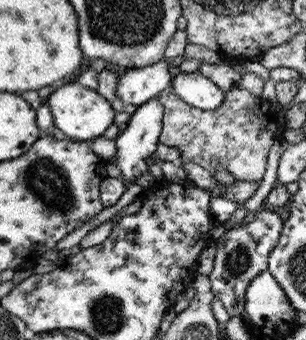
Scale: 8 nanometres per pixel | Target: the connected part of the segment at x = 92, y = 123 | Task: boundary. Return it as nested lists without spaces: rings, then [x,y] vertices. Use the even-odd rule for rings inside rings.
[[[78,82],[58,83],[46,102],[49,106],[55,127],[59,128],[69,140],[92,142],[102,137],[105,130],[114,123],[115,110],[111,104],[93,89],[82,87]]]

